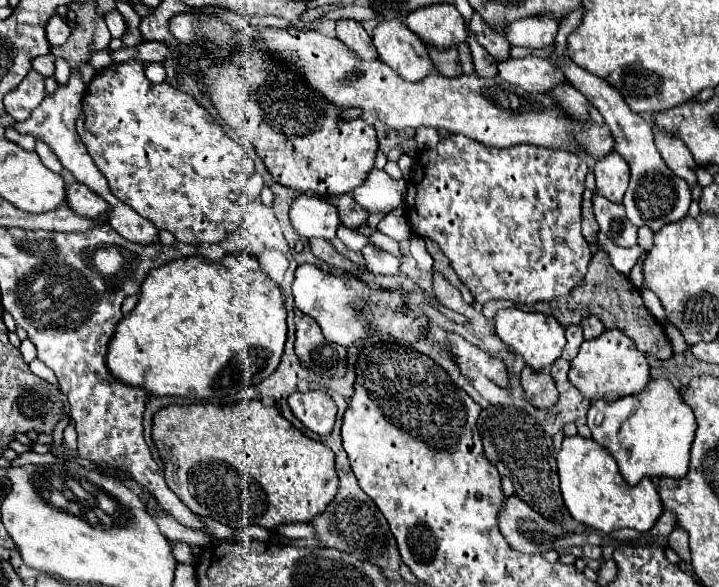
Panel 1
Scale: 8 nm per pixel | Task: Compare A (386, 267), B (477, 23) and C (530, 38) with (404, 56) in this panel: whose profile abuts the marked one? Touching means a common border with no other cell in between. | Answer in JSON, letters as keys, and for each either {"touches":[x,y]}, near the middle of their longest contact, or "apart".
{"A":"apart","B":"apart","C":"apart"}

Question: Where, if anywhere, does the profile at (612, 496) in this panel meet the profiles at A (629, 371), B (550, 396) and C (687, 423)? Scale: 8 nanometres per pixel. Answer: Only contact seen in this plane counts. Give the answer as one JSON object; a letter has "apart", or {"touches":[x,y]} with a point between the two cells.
{"A":"apart","B":"apart","C":{"touches":[617,465]}}

